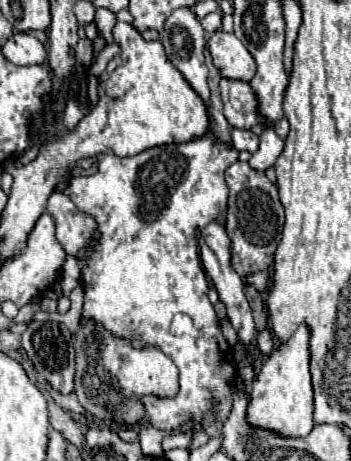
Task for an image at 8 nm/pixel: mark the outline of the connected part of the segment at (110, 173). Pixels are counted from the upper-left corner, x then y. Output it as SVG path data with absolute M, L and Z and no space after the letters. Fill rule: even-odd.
M211 119L211 129L203 135L203 137L197 137L193 141L187 141L187 143L175 143L175 145L159 145L159 147L151 147L143 153L137 153L133 157L117 157L117 155L111 155L111 153L101 153L97 157L97 165L99 165L99 171L91 177L71 177L67 181L67 187L63 189L63 193L77 205L77 209L89 213L89 215L95 215L95 221L99 225L99 233L101 233L101 239L95 247L95 255L93 259L89 259L89 263L81 263L81 277L83 277L83 289L85 289L85 303L83 303L83 311L87 313L85 317L93 317L95 321L103 323L111 333L119 335L119 337L127 337L133 341L133 345L155 345L159 347L177 367L179 367L179 393L173 397L173 399L157 399L157 397L143 397L143 405L147 409L147 421L157 427L157 429L177 429L185 417L193 417L195 421L199 421L201 413L207 411L213 403L211 403L211 397L217 399L217 421L205 429L211 437L215 437L219 433L219 423L223 421L223 417L227 417L229 409L231 409L231 381L235 377L235 367L233 367L233 359L231 359L231 351L229 351L229 345L227 341L223 339L223 333L221 333L221 327L219 327L219 319L213 311L213 305L209 303L207 299L207 291L209 291L209 283L207 283L207 277L203 275L203 265L199 261L199 253L197 253L197 229L203 229L207 223L211 223L213 219L219 217L221 209L225 211L227 209L227 183L225 183L225 169L235 163L239 157L237 149L229 143L221 143L215 133L213 133L213 119ZM177 313L183 313L183 315L189 315L191 321L193 321L193 327L199 331L199 335L171 335L171 323L173 323L173 317Z

